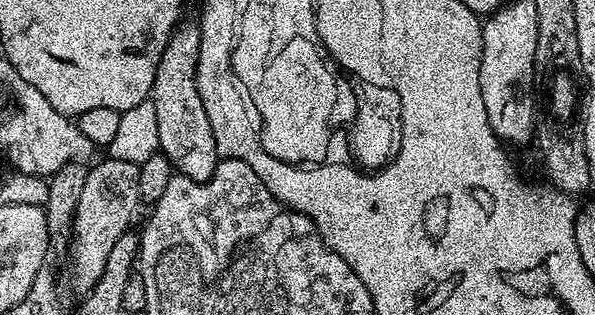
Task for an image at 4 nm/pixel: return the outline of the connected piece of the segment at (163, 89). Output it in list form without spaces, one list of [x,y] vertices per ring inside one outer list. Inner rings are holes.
[[[194,19],[186,20],[171,33],[161,62],[157,62],[149,99],[157,110],[159,152],[166,156],[178,175],[204,184],[213,178],[213,170],[217,170],[221,158],[217,154],[217,142],[213,142],[213,126],[209,126],[209,118],[205,115],[205,102],[201,102],[197,90],[201,30]]]

